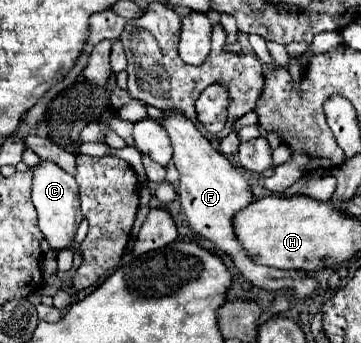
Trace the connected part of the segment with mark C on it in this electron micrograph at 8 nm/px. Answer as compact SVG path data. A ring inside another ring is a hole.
M43 160L33 170L33 206L39 214L39 230L43 232L45 240L53 250L65 250L73 248L73 238L77 232L79 222L83 220L81 206L79 206L79 188L73 176L69 176L65 170L61 170L55 162Z

